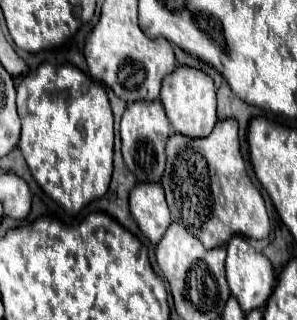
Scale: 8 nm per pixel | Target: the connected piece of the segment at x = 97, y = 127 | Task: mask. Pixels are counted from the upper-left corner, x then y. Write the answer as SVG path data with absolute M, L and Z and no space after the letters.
M41 64L17 86L17 110L23 124L19 150L43 192L59 202L69 216L75 216L91 200L97 200L107 192L113 170L113 114L101 84L93 82L73 64Z

